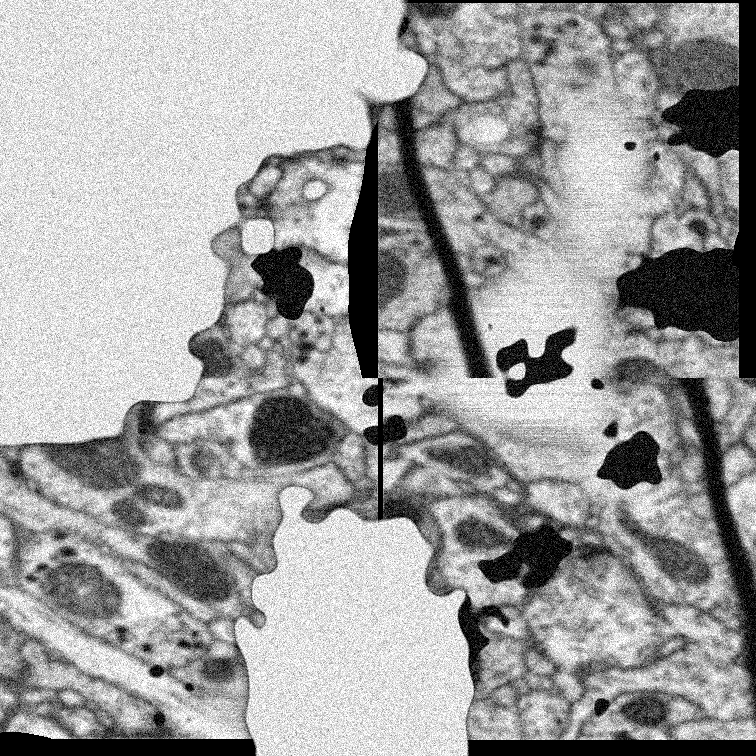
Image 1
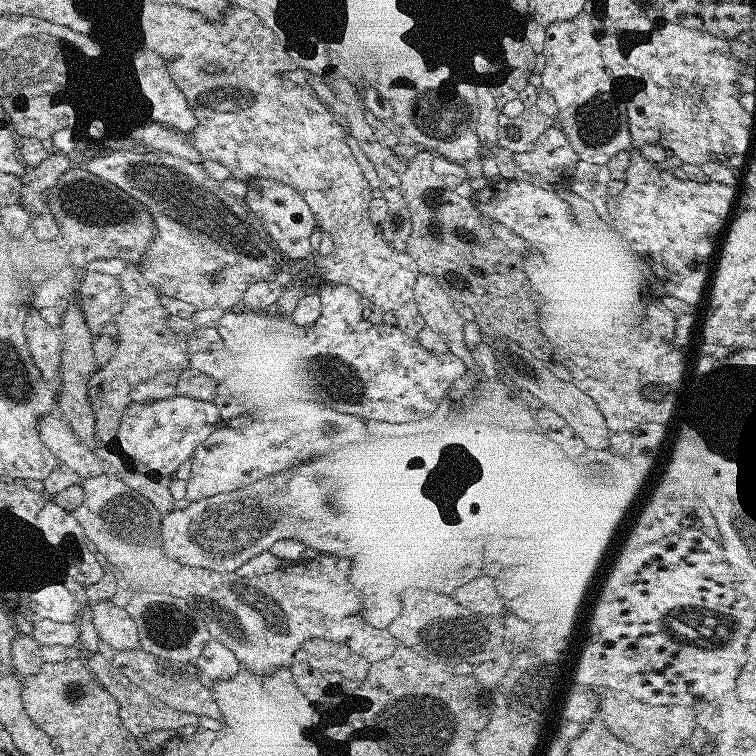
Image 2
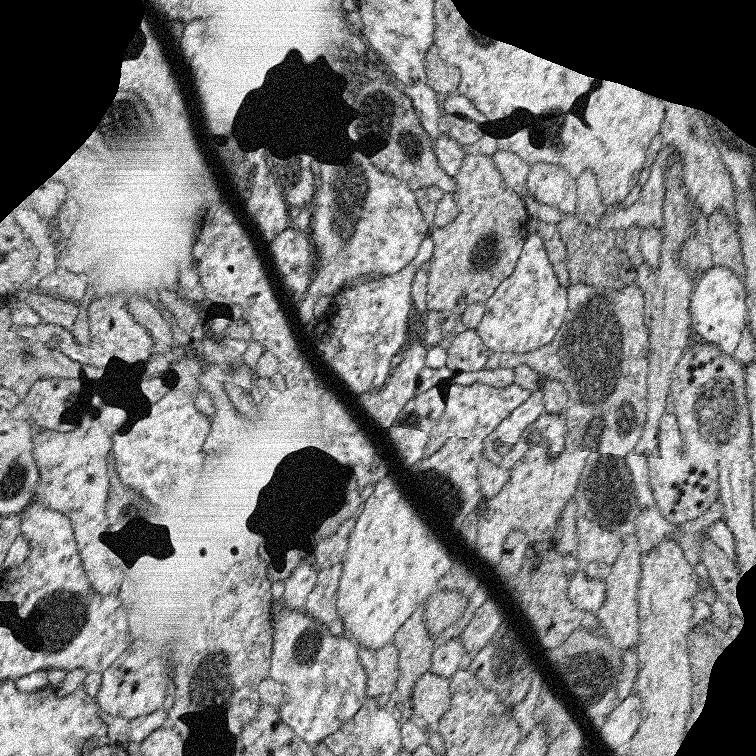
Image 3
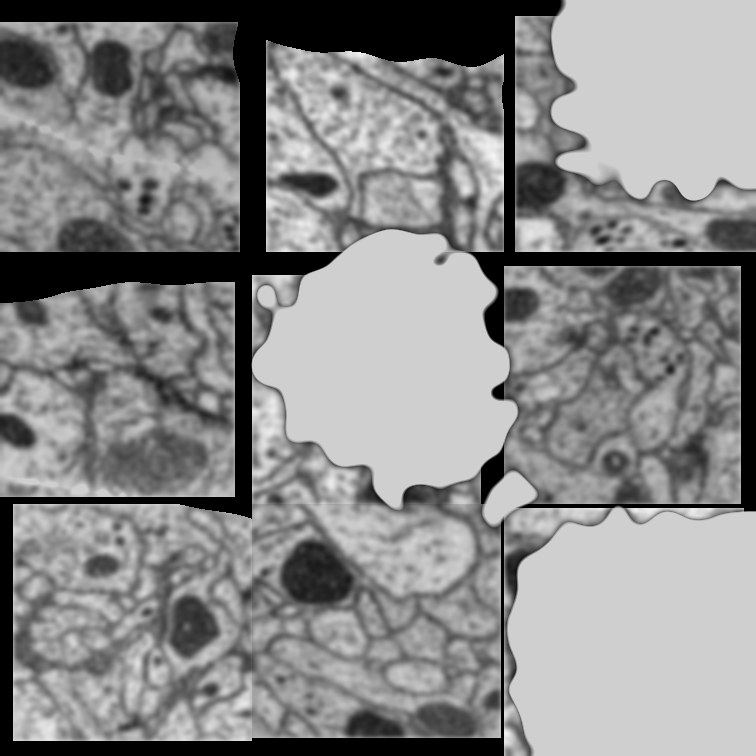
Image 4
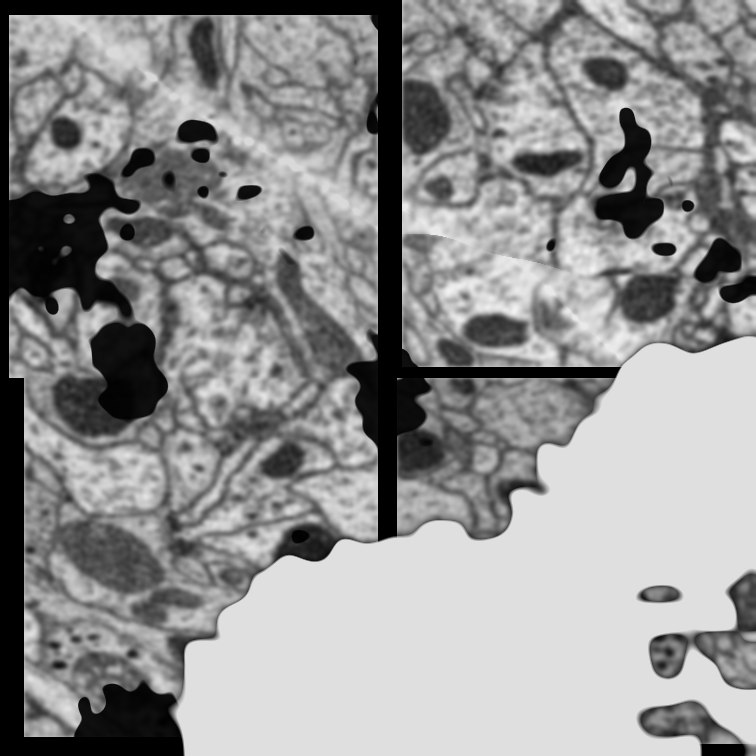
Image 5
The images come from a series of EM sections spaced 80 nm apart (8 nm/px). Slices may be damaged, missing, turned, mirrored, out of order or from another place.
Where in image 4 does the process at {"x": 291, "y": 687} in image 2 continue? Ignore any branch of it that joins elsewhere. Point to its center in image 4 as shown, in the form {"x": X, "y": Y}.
{"x": 272, "y": 711}

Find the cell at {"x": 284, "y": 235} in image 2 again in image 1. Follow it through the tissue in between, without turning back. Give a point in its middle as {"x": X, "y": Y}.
{"x": 567, "y": 506}

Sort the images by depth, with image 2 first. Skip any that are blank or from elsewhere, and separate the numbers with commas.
2, 3, 1, 5, 4

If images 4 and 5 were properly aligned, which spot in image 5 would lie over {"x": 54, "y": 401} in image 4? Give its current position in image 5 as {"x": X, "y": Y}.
{"x": 109, "y": 108}

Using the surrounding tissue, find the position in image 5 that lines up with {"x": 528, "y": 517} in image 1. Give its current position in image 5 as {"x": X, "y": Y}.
{"x": 197, "y": 280}

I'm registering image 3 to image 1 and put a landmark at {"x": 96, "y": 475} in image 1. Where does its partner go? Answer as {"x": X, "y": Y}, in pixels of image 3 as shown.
{"x": 611, "y": 369}

